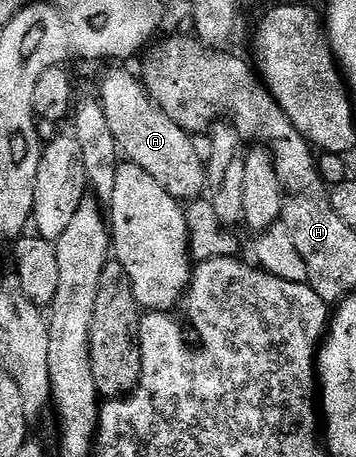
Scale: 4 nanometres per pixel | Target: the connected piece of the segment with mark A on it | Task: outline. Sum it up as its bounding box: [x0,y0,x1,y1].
[99,66,207,202]

